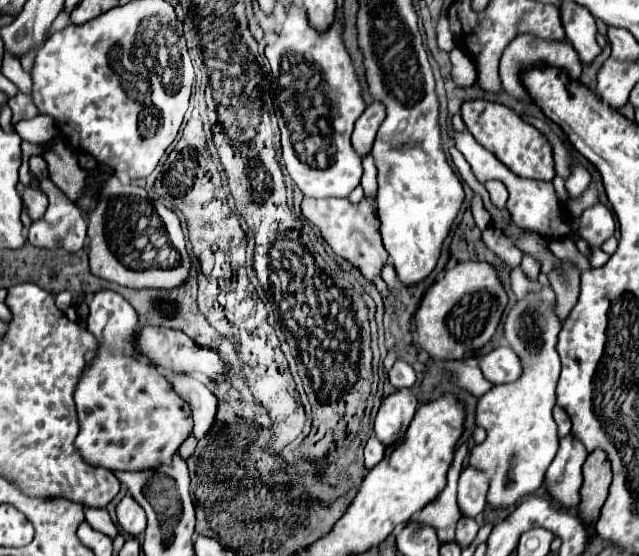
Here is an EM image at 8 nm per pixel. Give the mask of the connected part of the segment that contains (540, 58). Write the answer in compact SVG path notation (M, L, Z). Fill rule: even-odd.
M518 34L510 44L508 48L504 50L502 54L502 60L500 60L500 80L502 80L502 88L520 98L520 100L530 100L522 82L520 82L520 70L526 68L526 66L532 66L532 64L538 64L538 62L546 62L550 66L556 66L556 68L562 68L570 74L570 78L580 78L580 72L582 72L582 62L576 54L576 50L572 48L570 42L566 40L548 40L548 38L538 38L536 34Z

